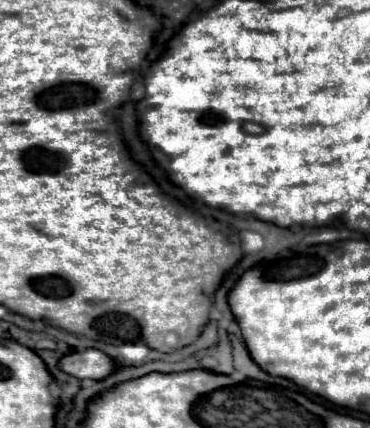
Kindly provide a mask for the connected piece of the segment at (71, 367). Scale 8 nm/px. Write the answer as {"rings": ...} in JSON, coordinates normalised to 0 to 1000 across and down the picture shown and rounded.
{"rings":[[[268,815],[197,820],[192,829],[176,829],[159,843],[159,853],[176,871],[208,886],[257,886],[257,890],[273,890],[316,867],[311,843]]]}

